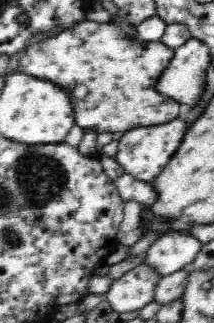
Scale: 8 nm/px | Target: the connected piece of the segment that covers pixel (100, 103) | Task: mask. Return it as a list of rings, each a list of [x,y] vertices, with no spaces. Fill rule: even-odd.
[[[85,21],[83,23],[79,23],[76,27],[73,27],[72,30],[63,31],[55,37],[46,38],[38,43],[35,43],[27,48],[27,51],[21,55],[21,59],[19,59],[19,65],[17,65],[17,71],[21,71],[20,73],[24,73],[25,75],[29,75],[33,78],[39,78],[43,81],[49,81],[54,83],[57,87],[60,87],[68,96],[69,103],[71,107],[73,107],[73,117],[75,117],[74,125],[79,125],[83,130],[93,130],[97,134],[99,133],[124,133],[129,131],[129,129],[133,129],[136,127],[147,127],[147,125],[157,125],[157,123],[167,123],[169,119],[173,119],[173,117],[177,117],[179,113],[183,111],[179,111],[179,107],[177,107],[177,102],[173,103],[171,99],[161,99],[161,95],[157,95],[155,91],[153,91],[153,83],[157,81],[157,78],[161,75],[161,72],[165,70],[165,67],[169,65],[170,60],[173,59],[174,52],[171,49],[167,49],[161,42],[151,42],[151,41],[143,41],[138,37],[135,39],[131,39],[128,37],[126,33],[121,31],[120,27],[117,27],[115,24],[111,24],[108,22],[96,22],[96,21]],[[79,89],[79,95],[83,97],[83,93],[85,93],[85,97],[83,99],[77,99],[75,97],[75,91]]]

